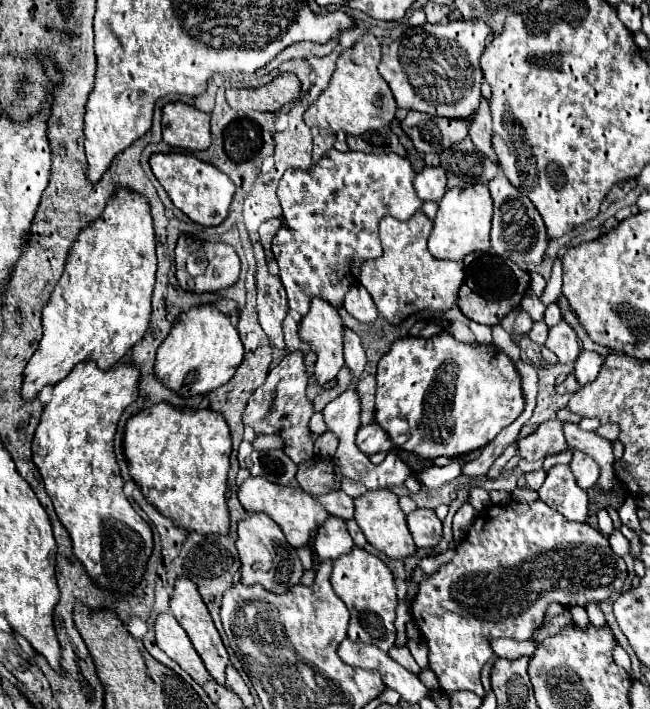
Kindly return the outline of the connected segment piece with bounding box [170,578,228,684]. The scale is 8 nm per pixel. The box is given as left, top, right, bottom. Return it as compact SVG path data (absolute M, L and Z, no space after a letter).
M178 578L178 580L176 580L174 594L170 596L170 608L172 608L172 614L176 616L176 620L180 622L180 626L182 626L182 628L186 630L186 634L190 636L190 640L192 640L196 652L200 654L200 658L202 658L206 670L210 672L210 676L212 676L218 684L224 684L224 682L226 682L224 670L226 670L226 666L228 666L228 652L226 652L226 648L224 648L224 644L222 644L222 638L220 638L220 634L218 634L218 630L216 630L216 626L214 626L214 622L212 622L212 618L210 618L210 612L208 612L206 604L202 602L202 598L200 598L200 594L198 594L194 582L190 582L188 578Z

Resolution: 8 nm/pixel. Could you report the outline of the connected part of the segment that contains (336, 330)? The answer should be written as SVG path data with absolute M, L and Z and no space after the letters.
M314 298L308 314L300 322L300 336L310 344L312 352L316 352L318 356L314 366L314 378L318 380L318 384L334 380L340 368L344 366L344 322L338 310L328 302Z

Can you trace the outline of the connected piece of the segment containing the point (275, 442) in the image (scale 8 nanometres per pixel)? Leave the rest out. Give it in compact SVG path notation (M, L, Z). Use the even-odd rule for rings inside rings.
M256 436L254 442L252 442L252 446L256 450L272 450L272 448L284 448L282 442L284 440L280 436Z

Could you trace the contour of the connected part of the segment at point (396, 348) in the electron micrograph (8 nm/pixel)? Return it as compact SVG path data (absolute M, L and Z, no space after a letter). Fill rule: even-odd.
M442 332L432 338L400 338L378 362L376 422L390 434L394 446L434 460L438 456L454 458L484 448L496 434L510 426L524 410L520 374L512 360L492 344L462 344Z

